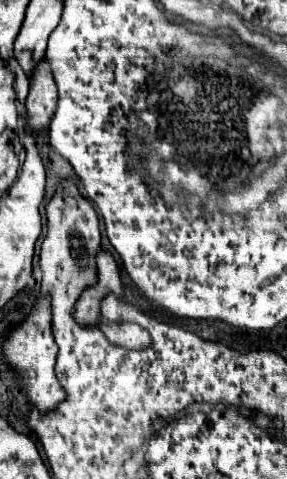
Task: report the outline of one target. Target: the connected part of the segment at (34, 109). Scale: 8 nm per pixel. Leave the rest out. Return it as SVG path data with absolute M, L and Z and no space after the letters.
M46 58L38 64L34 76L30 76L30 94L26 98L26 112L28 124L32 126L34 134L42 134L42 126L50 122L56 110L56 84L50 76L50 68L46 68Z

